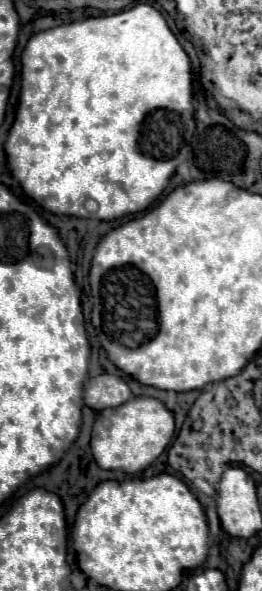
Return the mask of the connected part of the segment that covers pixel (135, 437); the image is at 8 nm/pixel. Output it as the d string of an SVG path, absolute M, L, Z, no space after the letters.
M136 396L116 410L108 408L98 412L92 428L92 456L102 470L122 470L136 474L146 470L170 444L175 435L175 421L172 412L156 398Z

